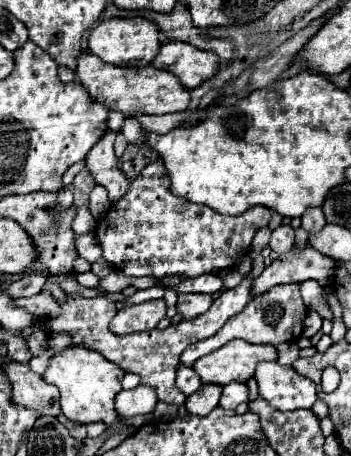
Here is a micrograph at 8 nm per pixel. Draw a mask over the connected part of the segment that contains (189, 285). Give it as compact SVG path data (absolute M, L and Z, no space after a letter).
M202 274L196 278L186 278L184 282L180 282L176 286L178 294L184 292L206 292L206 294L214 294L222 290L222 280L218 278L218 274Z

